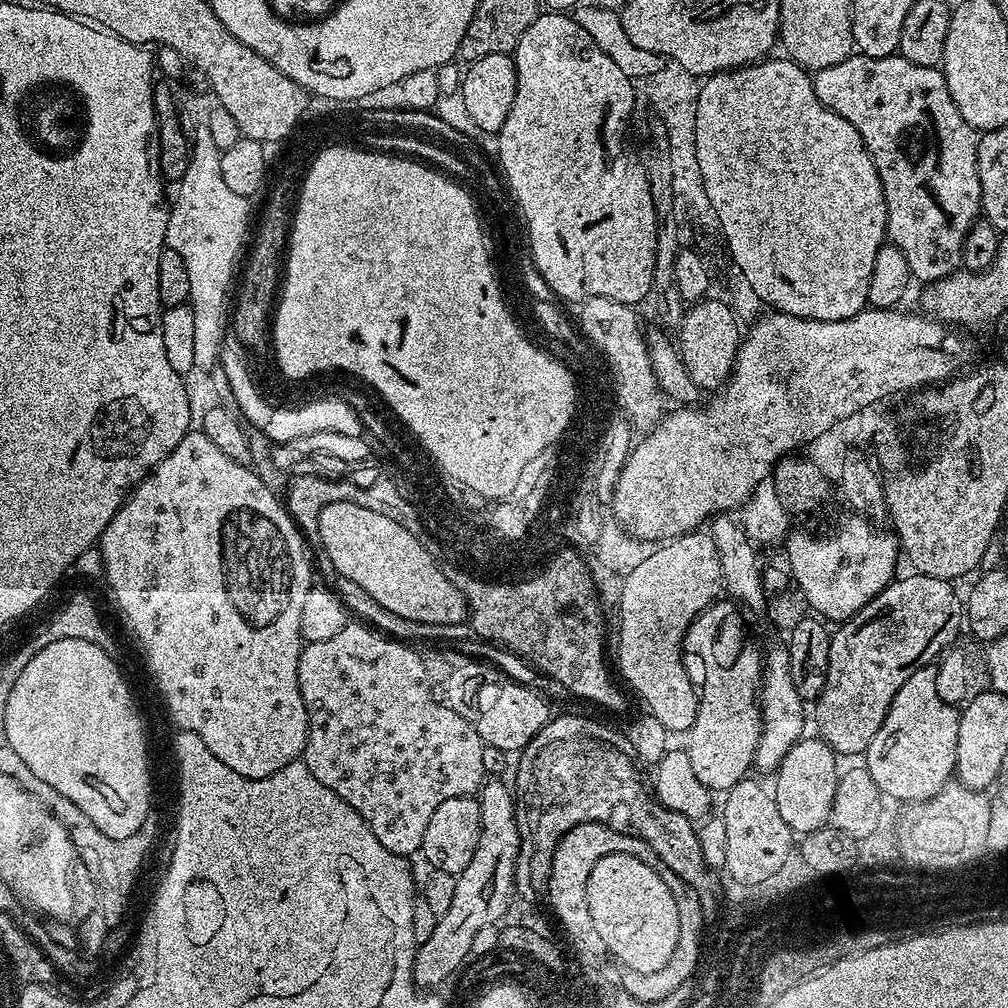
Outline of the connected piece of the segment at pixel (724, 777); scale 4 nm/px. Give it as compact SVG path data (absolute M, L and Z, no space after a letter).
M717 599L715 604L711 604L701 616L692 621L686 637L687 643L696 647L696 652L704 663L704 685L701 683L698 688L700 705L698 714L686 733L686 751L698 782L702 782L702 786L706 786L713 794L727 793L729 788L733 788L739 780L745 779L751 773L748 771L753 771L755 751L760 738L761 709L758 697L765 657L762 649L748 637L748 628L739 611L741 609L731 599Z

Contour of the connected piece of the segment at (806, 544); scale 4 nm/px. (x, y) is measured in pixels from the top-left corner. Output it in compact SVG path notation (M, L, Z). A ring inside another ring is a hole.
M848 514L840 524L840 529L833 536L815 536L812 532L789 531L786 536L788 542L787 571L794 584L800 587L803 603L809 609L813 608L817 617L825 621L843 622L848 620L862 606L866 606L886 585L891 584L897 575L896 563L902 560L902 549L899 540L887 527L877 526L864 516Z

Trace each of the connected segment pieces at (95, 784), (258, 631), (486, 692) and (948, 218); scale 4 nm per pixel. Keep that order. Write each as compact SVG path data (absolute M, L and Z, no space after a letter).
M78 638L52 644L48 652L40 652L40 656L28 664L28 672L20 676L16 692L12 692L12 704L8 704L8 736L12 736L16 752L20 752L48 784L56 784L64 796L72 796L104 832L112 832L117 838L130 838L153 811L152 772L148 769L144 720L114 660L92 642L79 644Z
M202 430L186 433L176 449L133 488L131 496L116 511L114 518L110 518L98 541L104 559L103 579L108 579L112 596L148 659L149 670L156 675L156 684L164 695L169 718L177 724L175 727L179 731L198 734L198 738L206 742L206 750L210 750L218 762L226 762L234 774L242 774L251 780L266 778L290 762L301 759L308 741L308 711L298 686L298 662L302 647L302 605L306 594L314 586L314 564L311 559L308 561L304 544L305 537L289 516L281 497L269 490L248 464L239 464L226 458L226 454L222 454L222 450L218 450L218 446L214 446L214 442L210 442Z
M485 682L482 686L478 694L478 718L474 723L485 744L498 746L498 750L509 754L519 754L546 727L550 711L548 712L547 702L535 692L535 687L513 682L503 683Z
M853 54L838 62L838 66L826 66L815 72L812 85L814 94L818 94L818 102L846 118L846 122L858 130L871 154L884 187L887 239L906 254L913 277L920 282L931 282L957 271L964 258L964 235L982 212L976 153L978 133L962 114L958 114L943 71L914 66L914 62L899 54L882 58Z

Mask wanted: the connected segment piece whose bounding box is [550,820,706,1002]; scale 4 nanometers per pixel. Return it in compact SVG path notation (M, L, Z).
M596 820L582 822L566 830L566 834L560 838L554 850L554 870L550 870L550 874L554 874L556 882L554 906L558 908L551 908L550 912L560 924L572 920L572 916L580 916L580 892L586 892L586 882L590 878L590 870L594 870L594 862L598 862L598 858L606 858L606 854L630 854L646 862L646 866L650 866L650 870L654 870L654 874L658 874L658 878L666 882L670 894L674 894L674 906L678 906L678 946L670 956L670 962L662 966L662 970L654 974L640 974L640 988L632 988L632 994L634 998L638 998L638 1002L658 1002L658 998L666 998L666 994L678 990L682 982L697 975L701 967L700 947L704 944L706 923L702 902L698 902L698 894L694 894L690 885L682 882L682 878L678 878L678 874L674 874L674 870L670 870L670 866L666 866L666 862L662 862L658 854L654 854L652 847L641 836L634 836L629 831L619 832L608 824L599 824Z

